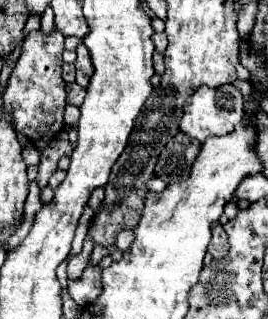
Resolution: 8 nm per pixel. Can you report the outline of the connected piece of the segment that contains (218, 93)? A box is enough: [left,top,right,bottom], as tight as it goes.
[179,84,245,142]

